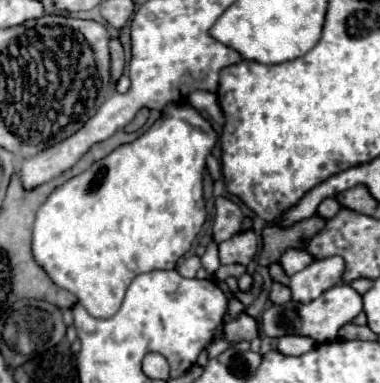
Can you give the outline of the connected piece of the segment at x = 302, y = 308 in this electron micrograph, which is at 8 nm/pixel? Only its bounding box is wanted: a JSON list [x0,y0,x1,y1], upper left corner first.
[261,283,363,343]

